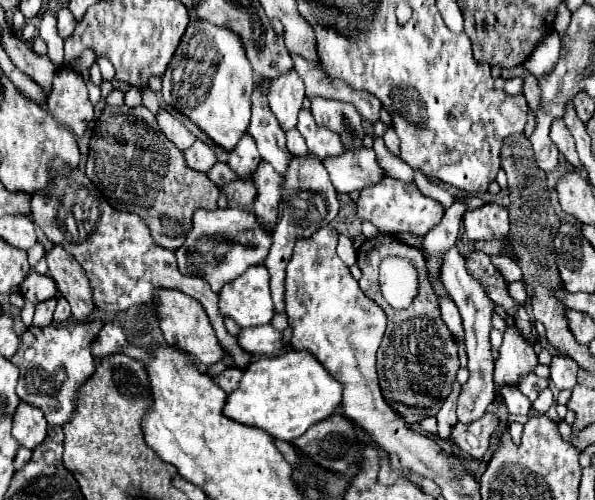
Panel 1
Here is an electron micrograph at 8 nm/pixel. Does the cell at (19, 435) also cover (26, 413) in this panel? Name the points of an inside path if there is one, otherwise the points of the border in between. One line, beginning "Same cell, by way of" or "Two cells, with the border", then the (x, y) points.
Same cell, by way of (19, 424)

